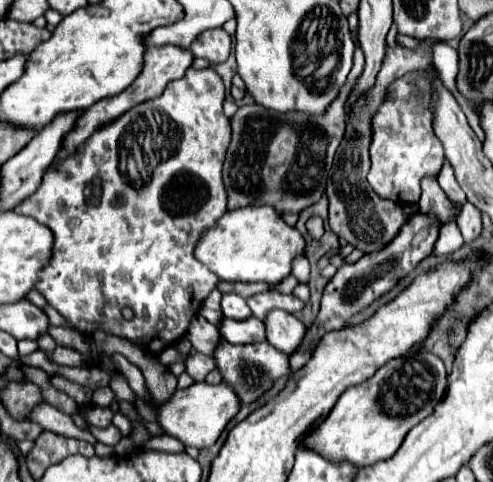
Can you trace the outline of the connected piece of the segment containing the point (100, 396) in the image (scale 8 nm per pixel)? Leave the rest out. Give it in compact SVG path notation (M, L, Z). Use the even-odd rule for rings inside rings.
M109 386L97 388L97 390L93 392L93 402L99 404L99 406L109 406L113 400L115 400L115 394L113 394L113 390L111 390Z

